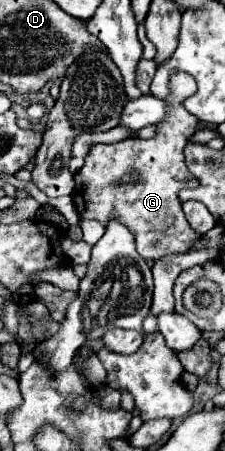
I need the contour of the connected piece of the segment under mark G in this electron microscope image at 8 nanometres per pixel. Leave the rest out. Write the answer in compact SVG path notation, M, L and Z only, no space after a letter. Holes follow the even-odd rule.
M184 71L174 73L174 77L170 77L170 97L166 97L170 113L166 121L158 123L156 137L148 141L138 141L138 137L134 137L110 145L94 145L84 167L74 175L74 205L80 217L96 219L102 225L106 225L110 217L118 217L136 235L136 249L144 259L158 259L168 253L188 251L190 245L200 237L190 229L178 201L180 189L198 187L198 181L188 171L182 155L188 137L202 123L182 107L182 101L196 91L197 83L192 75ZM130 171L138 171L144 181L136 185L118 183L120 177Z

